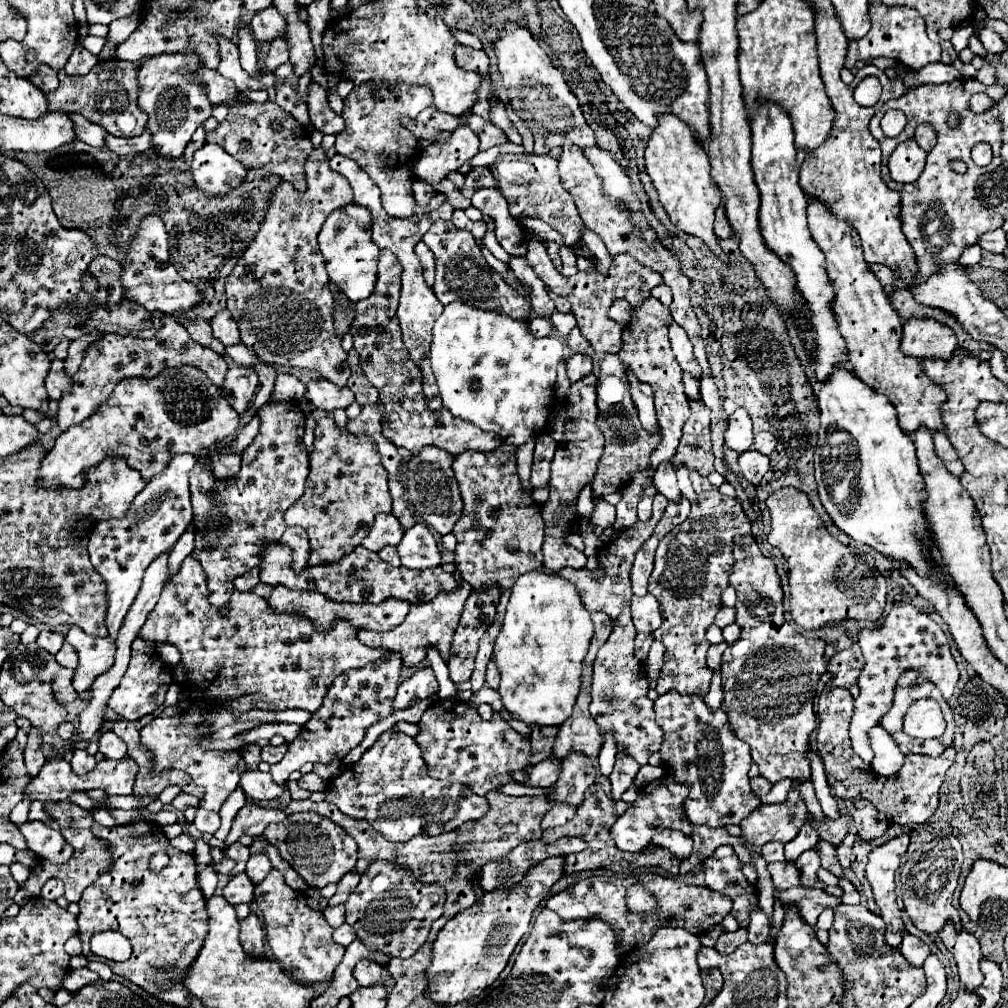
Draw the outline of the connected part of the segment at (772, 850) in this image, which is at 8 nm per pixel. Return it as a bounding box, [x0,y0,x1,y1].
[761,841,783,863]

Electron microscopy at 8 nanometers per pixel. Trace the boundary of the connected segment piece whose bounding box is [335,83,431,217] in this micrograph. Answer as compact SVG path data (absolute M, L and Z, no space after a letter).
M365 83L355 87L345 97L345 107L341 117L345 119L343 133L337 135L337 151L359 163L367 171L367 175L381 189L383 209L393 217L411 217L415 211L415 199L411 191L411 179L415 179L415 159L421 149L417 147L417 139L399 123L403 115L413 117L425 107L431 105L431 89L427 85L395 85L375 89L373 83Z

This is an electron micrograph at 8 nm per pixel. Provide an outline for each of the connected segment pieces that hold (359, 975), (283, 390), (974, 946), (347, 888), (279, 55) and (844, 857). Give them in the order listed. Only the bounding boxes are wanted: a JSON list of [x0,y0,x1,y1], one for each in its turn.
[[353,959,389,985],[272,375,305,401],[939,923,983,993],[329,871,359,907],[265,37,289,71],[837,833,855,869]]

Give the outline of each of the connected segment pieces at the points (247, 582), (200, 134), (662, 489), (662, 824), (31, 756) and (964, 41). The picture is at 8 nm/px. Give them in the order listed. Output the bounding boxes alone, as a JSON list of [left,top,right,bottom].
[[235,567,259,591],[185,127,205,167],[653,463,681,503],[611,777,693,853],[25,727,47,777],[951,23,974,53]]

